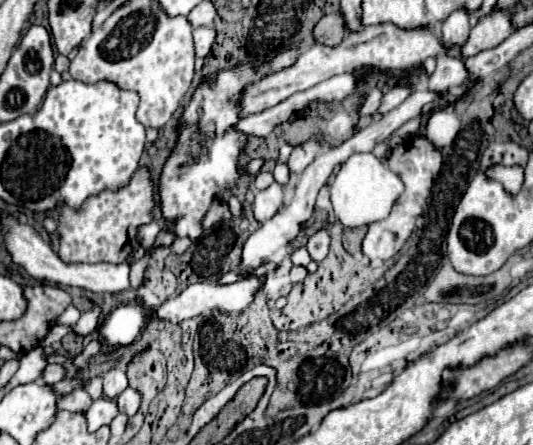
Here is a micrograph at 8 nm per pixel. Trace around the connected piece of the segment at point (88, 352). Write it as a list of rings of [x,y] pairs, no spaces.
[[[92,340],[92,342],[84,348],[84,352],[74,358],[74,364],[78,364],[80,368],[84,368],[84,364],[86,364],[92,356],[96,356],[100,350],[102,350],[102,342],[100,342],[100,340]]]

